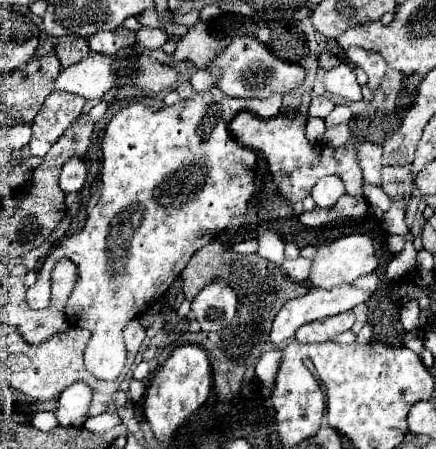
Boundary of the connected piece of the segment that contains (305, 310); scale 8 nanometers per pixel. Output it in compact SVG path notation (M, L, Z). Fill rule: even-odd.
M370 273L370 275L366 275L366 277L356 279L356 281L350 283L350 285L342 285L342 287L334 287L334 289L312 289L310 293L288 301L288 303L282 307L282 311L276 315L274 323L272 323L270 341L272 341L274 345L282 345L282 343L286 343L288 339L294 337L294 333L296 333L298 327L302 327L302 325L306 325L306 323L312 323L312 321L318 321L318 319L324 319L324 317L332 317L332 315L350 311L350 309L356 307L358 303L368 301L370 295L378 289L378 285L380 285L380 279L378 279L374 273Z

